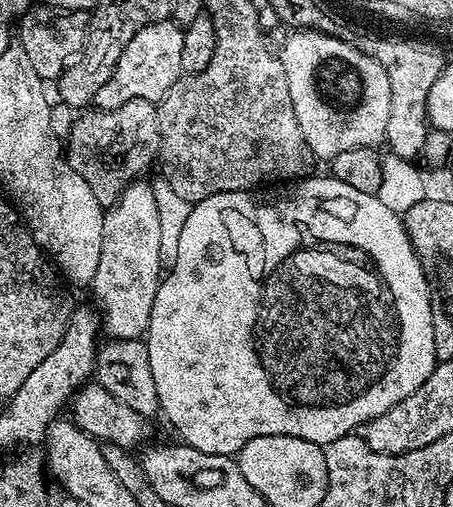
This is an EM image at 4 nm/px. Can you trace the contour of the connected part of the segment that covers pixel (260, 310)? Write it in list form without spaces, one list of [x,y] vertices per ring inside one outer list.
[[[330,176],[315,177],[296,181],[290,187],[291,198],[287,194],[259,194],[263,192],[250,190],[209,196],[192,205],[189,220],[185,220],[185,228],[181,228],[177,256],[169,266],[171,275],[160,281],[153,300],[145,343],[162,416],[175,425],[186,445],[201,452],[235,456],[257,436],[300,437],[325,448],[333,440],[358,431],[372,418],[381,416],[381,412],[393,408],[393,404],[405,400],[405,396],[417,392],[435,371],[431,289],[427,287],[427,273],[415,255],[402,217],[385,208],[376,195],[357,192],[357,188],[349,188],[349,184],[341,184],[341,180]]]

